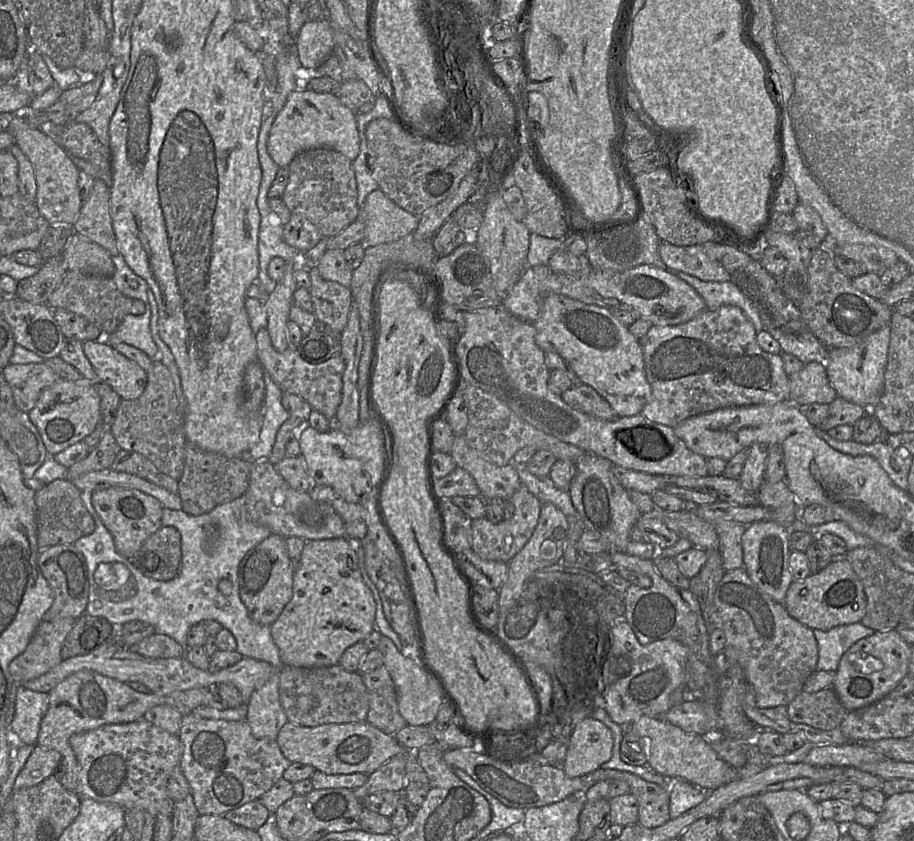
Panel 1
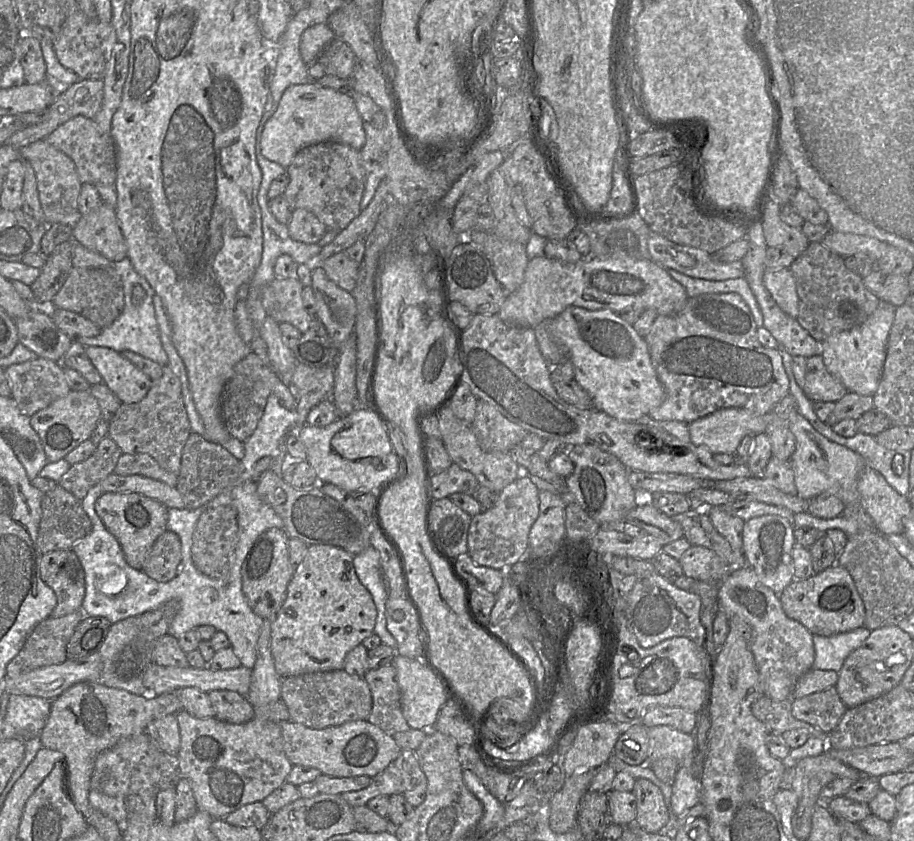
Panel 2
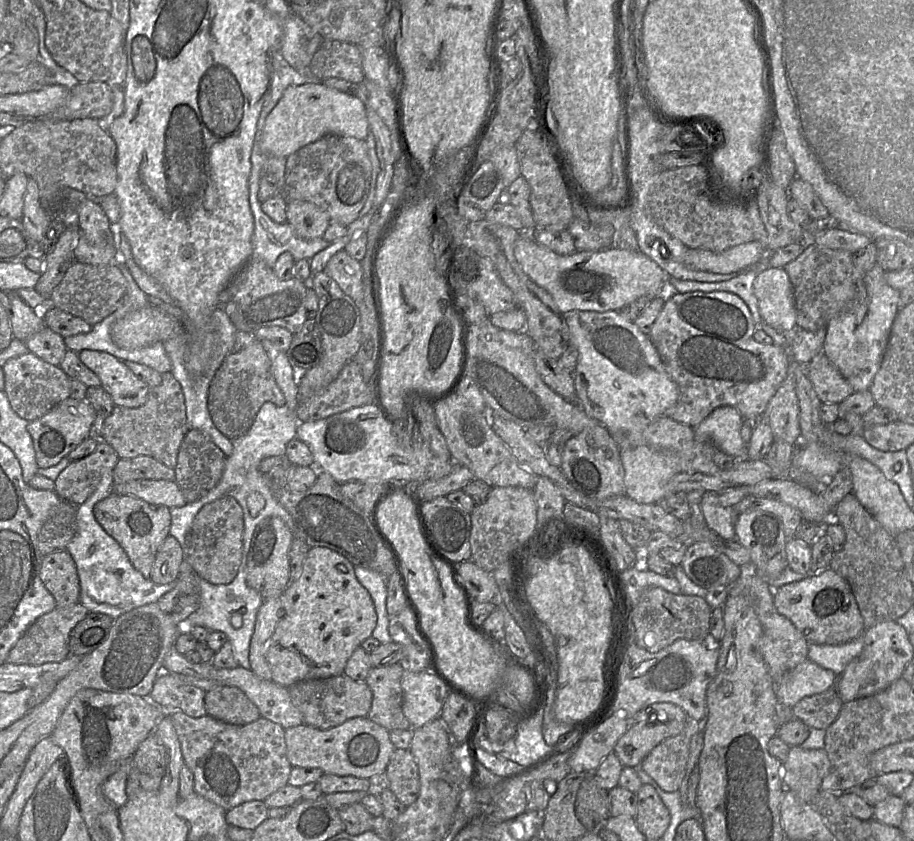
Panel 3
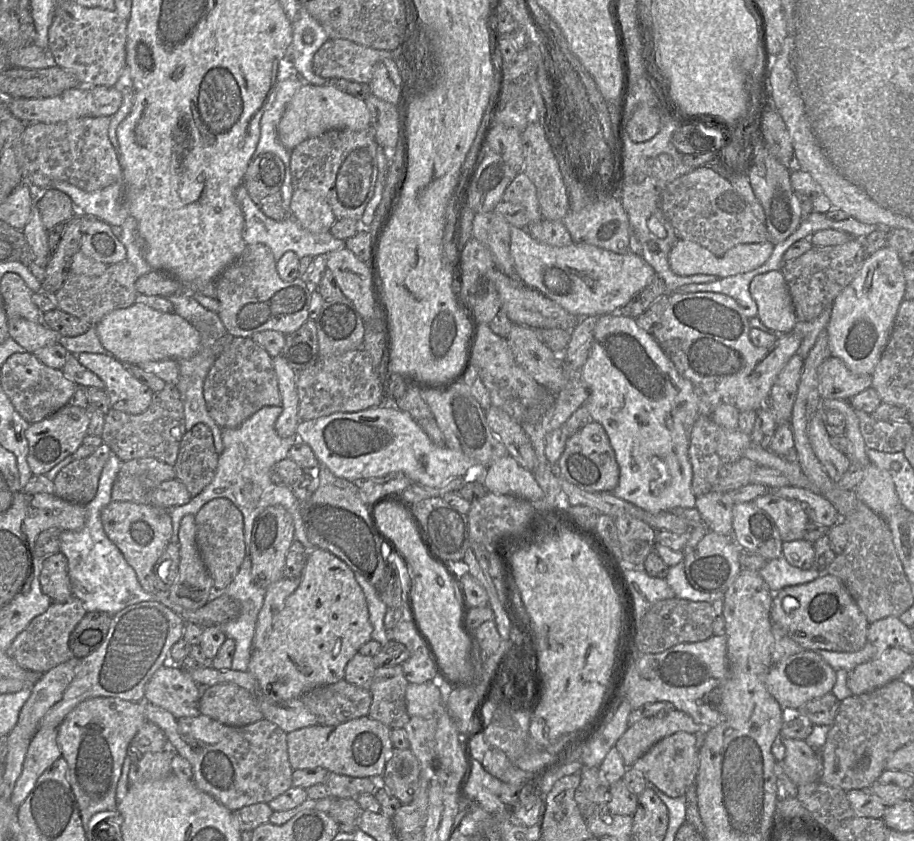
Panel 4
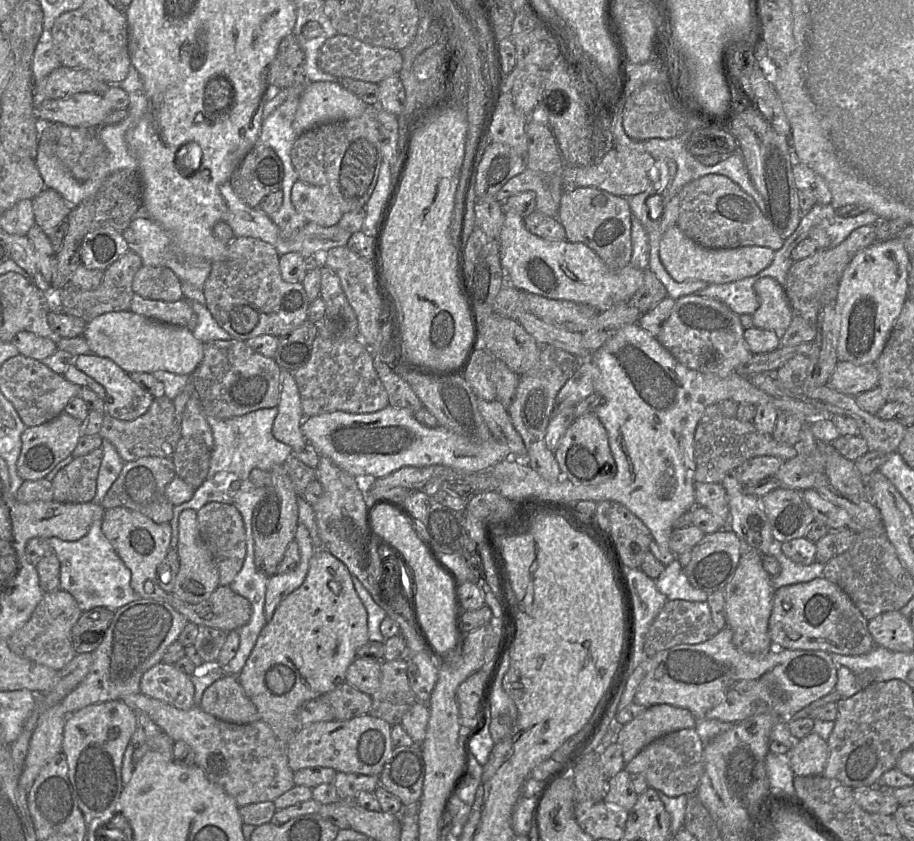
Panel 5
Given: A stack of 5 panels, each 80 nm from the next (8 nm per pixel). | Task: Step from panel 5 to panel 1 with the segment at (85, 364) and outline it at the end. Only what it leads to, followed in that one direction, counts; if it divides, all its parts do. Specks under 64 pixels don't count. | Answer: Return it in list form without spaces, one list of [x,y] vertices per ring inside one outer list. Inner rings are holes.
[[[83,342],[83,350],[98,380],[108,384],[123,400],[138,399],[148,384],[147,371],[107,342]]]

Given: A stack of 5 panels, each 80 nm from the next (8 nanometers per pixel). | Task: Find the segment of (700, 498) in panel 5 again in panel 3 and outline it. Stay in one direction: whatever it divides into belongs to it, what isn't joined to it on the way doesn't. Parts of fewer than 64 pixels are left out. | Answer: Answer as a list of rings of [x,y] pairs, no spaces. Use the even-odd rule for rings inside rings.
[[[709,492],[704,493],[699,506],[709,529],[726,541],[736,540],[735,523],[739,514],[733,507],[719,505]]]

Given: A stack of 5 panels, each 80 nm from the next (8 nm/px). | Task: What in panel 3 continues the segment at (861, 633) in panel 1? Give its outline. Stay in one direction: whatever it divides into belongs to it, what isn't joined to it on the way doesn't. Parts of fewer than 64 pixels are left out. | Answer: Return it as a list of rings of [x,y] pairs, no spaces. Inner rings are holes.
[[[863,634],[839,645],[809,644],[808,659],[824,669],[833,671],[838,676],[861,653],[863,647]]]

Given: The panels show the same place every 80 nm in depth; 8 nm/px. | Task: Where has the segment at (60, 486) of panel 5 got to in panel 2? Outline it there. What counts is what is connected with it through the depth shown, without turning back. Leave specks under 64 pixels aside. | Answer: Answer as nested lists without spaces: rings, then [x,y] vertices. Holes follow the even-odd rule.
[[[107,435],[89,458],[71,465],[58,484],[83,500],[94,485],[113,473],[122,453],[118,444]]]

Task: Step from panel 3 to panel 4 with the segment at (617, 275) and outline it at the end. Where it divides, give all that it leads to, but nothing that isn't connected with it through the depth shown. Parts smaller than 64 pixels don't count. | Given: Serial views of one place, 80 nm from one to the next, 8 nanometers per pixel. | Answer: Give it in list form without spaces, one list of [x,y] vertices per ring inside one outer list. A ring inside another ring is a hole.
[[[510,226],[510,254],[519,280],[559,304],[570,314],[581,320],[587,316],[601,316],[616,313],[638,292],[644,289],[656,276],[653,267],[640,255],[628,252],[618,254],[585,243],[571,243],[555,247],[534,239],[526,228]]]

